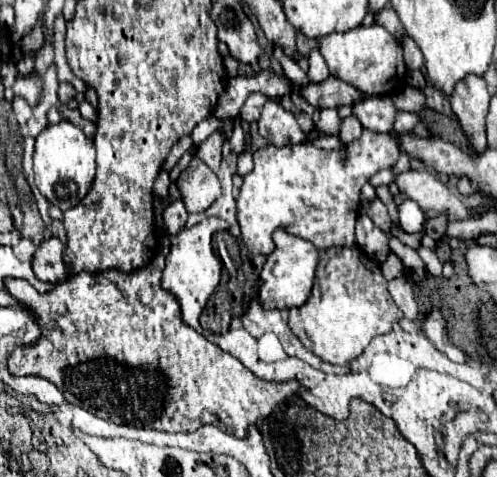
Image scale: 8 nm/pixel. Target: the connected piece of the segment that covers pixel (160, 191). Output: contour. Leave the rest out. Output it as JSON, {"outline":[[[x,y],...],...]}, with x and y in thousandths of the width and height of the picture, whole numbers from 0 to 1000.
{"outline":[[[324,358],[320,367],[316,367],[316,375],[312,375],[312,409],[316,413],[324,413],[324,417],[332,417],[336,409],[340,409],[340,384],[344,384],[344,375],[340,375],[340,363],[336,358]]]}

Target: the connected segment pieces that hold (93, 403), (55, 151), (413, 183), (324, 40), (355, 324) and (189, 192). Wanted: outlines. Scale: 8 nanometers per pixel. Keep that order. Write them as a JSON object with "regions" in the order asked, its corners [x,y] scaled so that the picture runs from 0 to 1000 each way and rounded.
{"regions":[[[[320,535],[268,572],[235,564],[195,577],[155,572],[99,614],[74,614],[50,585],[14,585],[10,597],[18,614],[74,660],[87,690],[74,723],[34,727],[22,740],[18,782],[91,790],[115,807],[139,845],[239,891],[300,895],[316,904],[392,904],[396,895],[425,887],[445,904],[489,920],[497,916],[501,891],[541,874],[553,857],[569,857],[577,836],[598,828],[602,803],[545,803],[521,795],[485,757],[372,681],[356,627],[324,602],[328,556],[332,547]]],[[[123,249],[115,262],[95,262],[70,291],[66,358],[74,396],[123,442],[151,434],[179,400],[191,367],[191,308],[171,279],[147,258]]],[[[815,358],[807,363],[795,384],[803,388],[807,405],[815,405],[823,417],[839,421],[855,451],[875,455],[879,447],[899,442],[903,459],[940,459],[940,455],[960,455],[952,451],[924,417],[915,405],[903,400],[895,384],[887,384],[875,367],[859,358]]],[[[767,52],[714,57],[698,69],[666,69],[642,82],[642,107],[670,157],[726,182],[738,199],[783,199],[799,195],[815,178],[819,140],[811,132],[811,99],[803,86]]],[[[666,518],[642,543],[638,568],[634,568],[630,618],[606,644],[581,648],[581,686],[606,711],[606,719],[618,732],[626,732],[638,748],[670,765],[694,765],[714,748],[722,748],[751,706],[783,698],[791,677],[807,673],[807,665],[811,665],[811,652],[795,639],[795,631],[779,610],[779,585],[767,572],[767,551],[742,543],[722,522]]],[[[396,329],[384,338],[380,363],[360,375],[360,396],[368,405],[368,426],[380,447],[412,442],[445,409],[437,367]]]]}

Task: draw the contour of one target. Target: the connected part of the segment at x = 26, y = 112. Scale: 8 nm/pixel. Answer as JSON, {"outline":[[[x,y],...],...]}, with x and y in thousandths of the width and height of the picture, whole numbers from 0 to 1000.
{"outline":[[[30,203],[26,208],[26,233],[30,233],[34,254],[46,262],[46,258],[54,258],[54,249],[62,241],[62,220],[46,203]]]}

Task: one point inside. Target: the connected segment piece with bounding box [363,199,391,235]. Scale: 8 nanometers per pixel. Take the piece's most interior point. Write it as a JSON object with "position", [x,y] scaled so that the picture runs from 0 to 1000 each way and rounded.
{"position":[757,440]}

